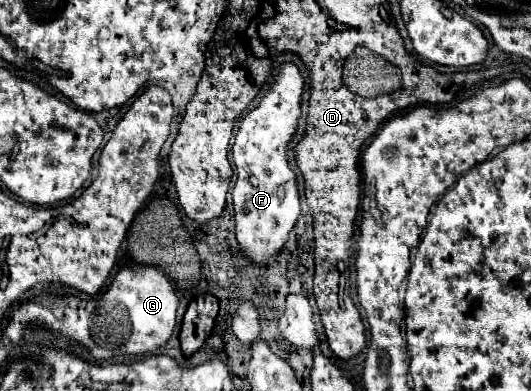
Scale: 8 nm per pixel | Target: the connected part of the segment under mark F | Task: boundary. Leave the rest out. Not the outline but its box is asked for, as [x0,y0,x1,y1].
[233,62,303,264]

